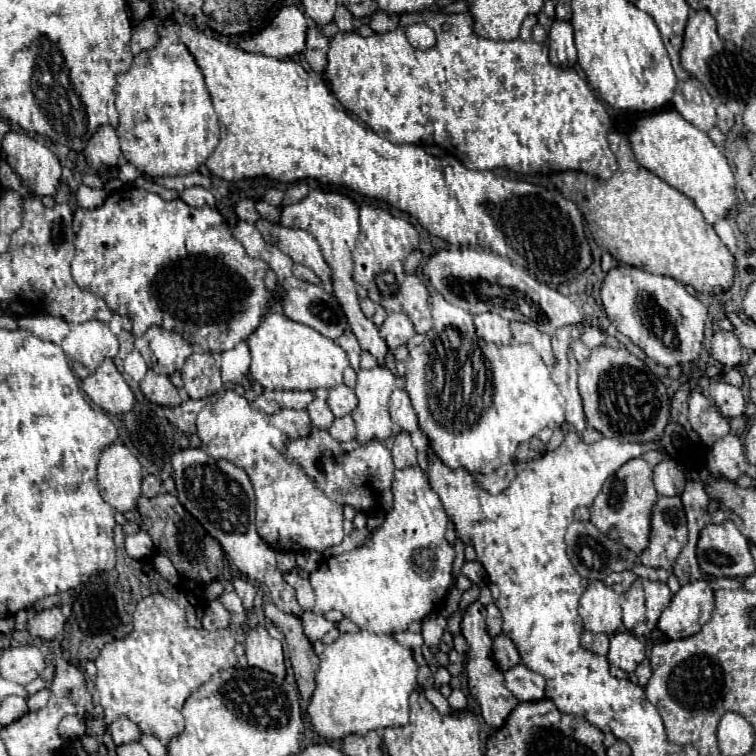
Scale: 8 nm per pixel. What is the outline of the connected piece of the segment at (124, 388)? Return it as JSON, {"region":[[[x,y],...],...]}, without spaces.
{"region":[[[104,358],[98,370],[82,380],[82,390],[96,406],[104,408],[108,414],[130,412],[135,404],[135,396],[114,366],[112,358]]]}

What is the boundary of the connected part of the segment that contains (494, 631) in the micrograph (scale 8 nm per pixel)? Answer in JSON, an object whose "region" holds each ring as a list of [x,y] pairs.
{"region":[[[494,604],[486,606],[486,632],[490,638],[496,638],[502,632],[502,616]]]}

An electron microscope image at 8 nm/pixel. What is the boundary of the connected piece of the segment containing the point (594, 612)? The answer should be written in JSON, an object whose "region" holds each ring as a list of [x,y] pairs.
{"region":[[[594,580],[580,596],[578,612],[584,620],[584,630],[614,634],[622,624],[620,596],[602,580]]]}

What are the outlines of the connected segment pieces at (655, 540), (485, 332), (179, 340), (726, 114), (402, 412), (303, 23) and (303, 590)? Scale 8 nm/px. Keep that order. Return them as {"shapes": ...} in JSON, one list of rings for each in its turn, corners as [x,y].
{"shapes":[[[[660,496],[652,506],[650,544],[640,554],[640,562],[652,568],[672,570],[676,556],[688,542],[686,514],[680,496]]],[[[492,312],[476,314],[474,324],[476,324],[478,338],[482,338],[486,342],[506,346],[512,340],[512,332],[510,332],[510,326],[508,326],[510,322],[504,320],[502,316],[498,316],[498,314],[492,314]]],[[[150,328],[142,338],[134,338],[134,348],[146,360],[148,368],[158,374],[170,376],[184,366],[184,360],[192,354],[192,346],[176,332]]],[[[718,104],[716,108],[716,114],[718,114],[718,120],[716,120],[716,126],[726,134],[732,126],[734,126],[734,116],[730,114],[730,110],[726,108],[726,104]]],[[[396,388],[392,392],[392,396],[390,396],[390,416],[402,430],[406,430],[406,432],[418,430],[416,412],[414,412],[410,398],[408,398],[404,388]]],[[[284,6],[262,32],[240,40],[238,46],[278,60],[291,58],[305,49],[308,24],[308,18],[296,6]]],[[[292,570],[288,574],[284,574],[284,580],[296,590],[296,598],[300,602],[300,606],[304,610],[312,610],[314,608],[314,594],[312,594],[312,586],[306,578],[302,578],[298,574],[298,570]]]]}

